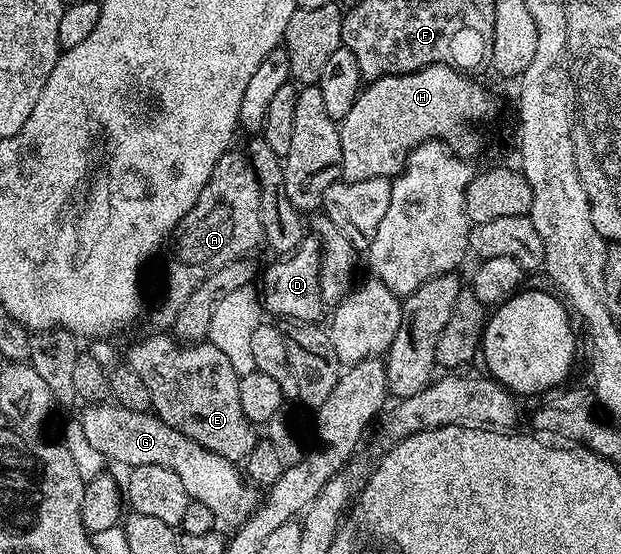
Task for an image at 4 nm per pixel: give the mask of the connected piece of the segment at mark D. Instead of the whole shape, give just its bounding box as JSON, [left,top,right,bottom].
[260,234,324,322]

